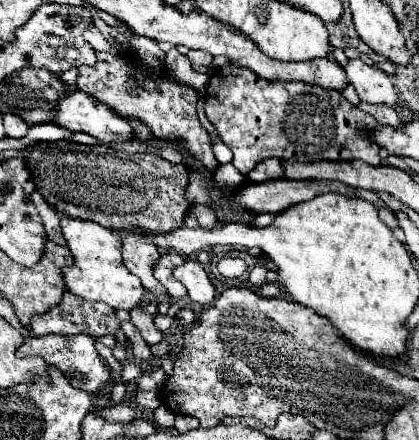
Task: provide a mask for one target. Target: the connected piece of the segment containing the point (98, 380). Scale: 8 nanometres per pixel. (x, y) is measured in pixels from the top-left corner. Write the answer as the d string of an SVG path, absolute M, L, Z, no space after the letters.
M47 334L41 338L31 340L35 342L35 346L39 346L37 350L33 348L29 342L25 342L16 352L19 358L24 358L37 352L49 366L57 366L63 376L69 380L71 386L85 390L89 394L97 392L109 378L111 378L111 370L107 368L107 364L103 362L103 358L99 356L99 352L95 350L95 338L87 338L87 334L79 334L79 336L61 336L61 334Z

